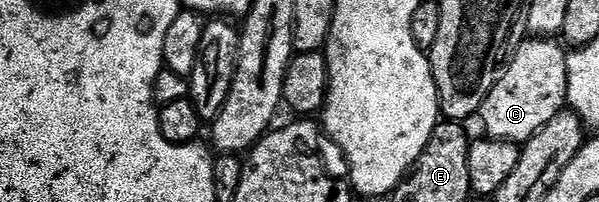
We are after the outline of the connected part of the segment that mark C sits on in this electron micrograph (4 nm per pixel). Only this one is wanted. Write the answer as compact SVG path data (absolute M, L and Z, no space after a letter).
M528 38L512 49L501 77L481 103L479 121L494 140L524 142L566 107L567 52L553 38Z

